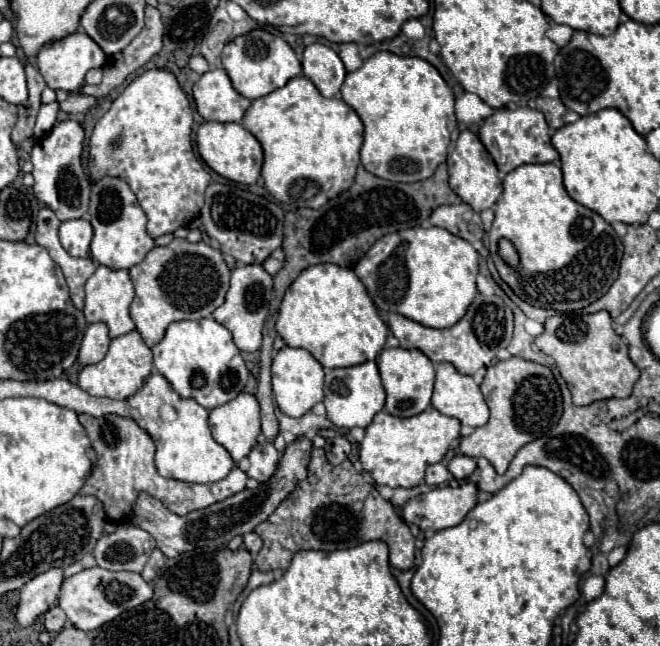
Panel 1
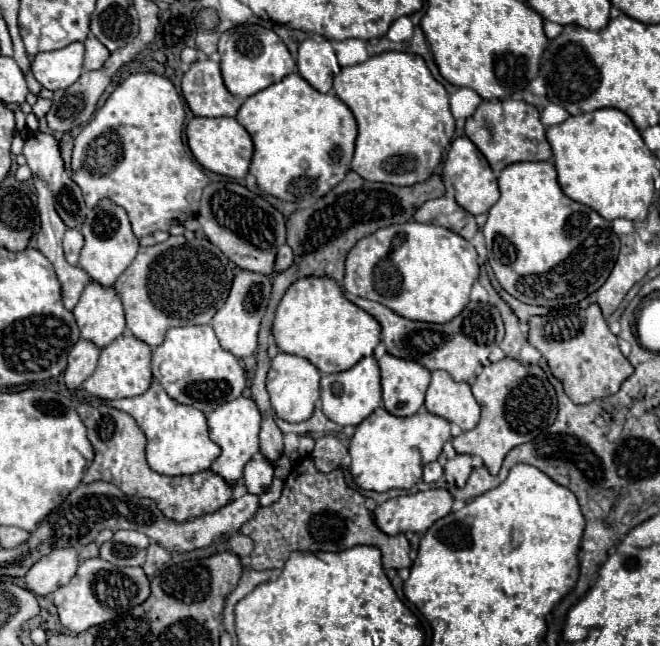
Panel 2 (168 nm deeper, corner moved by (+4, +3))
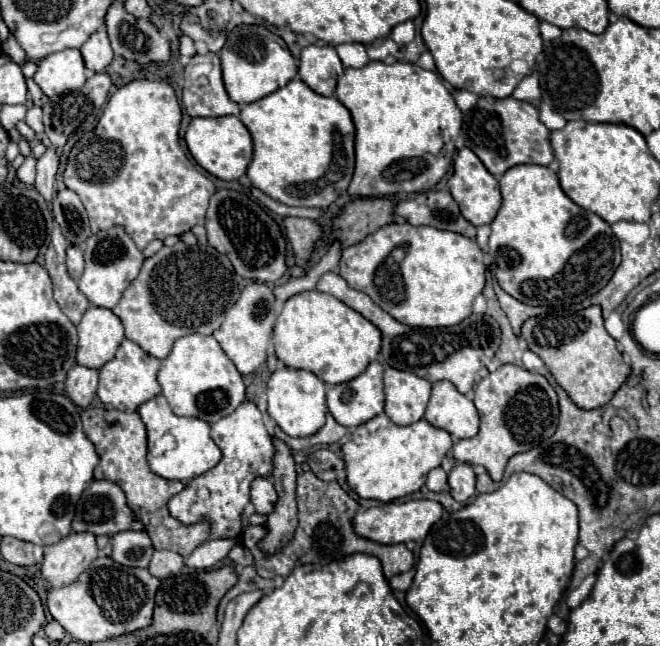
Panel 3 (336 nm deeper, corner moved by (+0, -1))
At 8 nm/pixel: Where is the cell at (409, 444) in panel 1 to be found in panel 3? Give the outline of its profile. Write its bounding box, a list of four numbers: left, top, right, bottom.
[342,414,452,502]

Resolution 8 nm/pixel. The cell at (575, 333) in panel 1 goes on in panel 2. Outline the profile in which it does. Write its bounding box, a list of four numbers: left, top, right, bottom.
[528,304,634,404]

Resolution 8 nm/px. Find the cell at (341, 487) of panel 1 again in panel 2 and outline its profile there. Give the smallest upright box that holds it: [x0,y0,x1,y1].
[240,456,410,570]

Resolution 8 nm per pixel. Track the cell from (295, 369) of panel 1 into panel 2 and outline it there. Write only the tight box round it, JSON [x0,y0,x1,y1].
[266,354,320,422]

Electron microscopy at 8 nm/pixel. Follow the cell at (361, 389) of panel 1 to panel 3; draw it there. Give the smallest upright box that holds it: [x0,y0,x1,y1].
[328,362,384,428]

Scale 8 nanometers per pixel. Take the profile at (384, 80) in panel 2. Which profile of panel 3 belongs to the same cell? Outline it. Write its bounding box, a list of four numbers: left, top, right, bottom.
[336,62,462,196]

